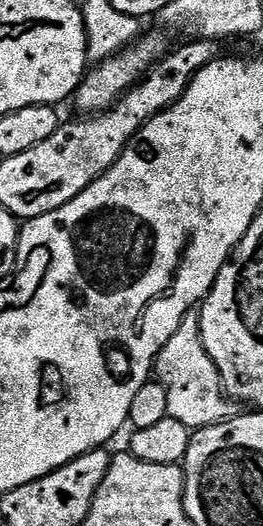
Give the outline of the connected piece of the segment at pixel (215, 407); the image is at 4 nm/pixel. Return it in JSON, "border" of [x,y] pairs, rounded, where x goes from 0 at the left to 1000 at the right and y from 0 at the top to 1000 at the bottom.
{"border":[[[749,589],[707,597],[654,648],[639,648],[639,656],[624,656],[601,673],[593,692],[597,726],[616,728],[639,747],[643,795],[726,816],[848,804],[859,797],[886,797],[897,787],[894,760],[871,757],[848,741],[837,709],[776,663],[753,603]]]}

